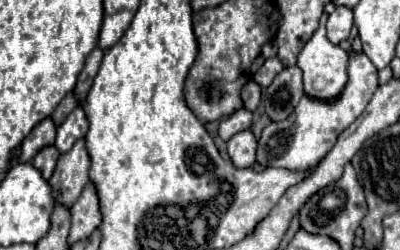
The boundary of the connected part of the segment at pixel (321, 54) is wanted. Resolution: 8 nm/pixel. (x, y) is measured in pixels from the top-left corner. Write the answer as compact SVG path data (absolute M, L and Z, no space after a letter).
M320 25L320 29L312 35L312 39L304 45L304 49L298 55L296 65L304 73L304 93L308 97L314 97L314 99L320 99L320 101L334 101L334 97L338 97L338 93L342 93L342 89L346 87L346 81L348 81L348 53L342 47L332 45L326 39L324 25Z

